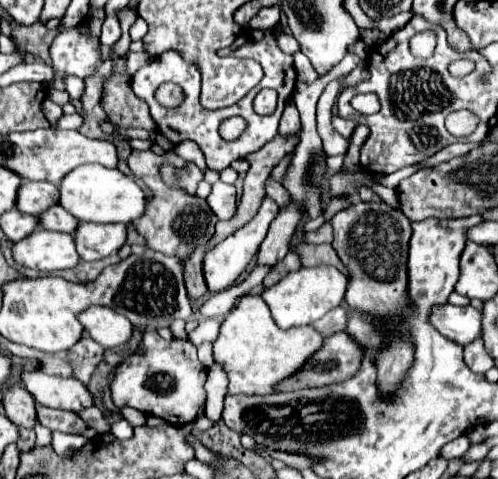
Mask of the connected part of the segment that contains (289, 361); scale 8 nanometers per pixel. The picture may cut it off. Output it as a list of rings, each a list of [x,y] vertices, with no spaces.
[[[246,294],[224,318],[220,334],[212,344],[212,356],[228,376],[228,394],[272,394],[272,386],[300,370],[318,346],[322,346],[322,336],[312,326],[282,330],[270,318],[266,302],[260,296]]]

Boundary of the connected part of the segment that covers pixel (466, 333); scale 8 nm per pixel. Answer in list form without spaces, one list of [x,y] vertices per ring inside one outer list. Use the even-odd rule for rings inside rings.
[[[444,304],[440,308],[436,306],[430,320],[438,328],[438,332],[458,344],[470,344],[482,338],[482,311],[471,305],[460,307]]]

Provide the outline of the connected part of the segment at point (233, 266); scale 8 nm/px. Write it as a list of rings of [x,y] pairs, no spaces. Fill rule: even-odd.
[[[264,198],[256,218],[252,218],[252,222],[248,222],[246,226],[242,226],[240,230],[236,230],[234,234],[230,234],[226,240],[222,240],[220,244],[216,244],[206,256],[204,256],[204,280],[206,286],[212,294],[226,290],[228,286],[232,286],[236,282],[236,278],[244,272],[244,268],[248,266],[248,262],[252,260],[252,256],[256,256],[260,242],[266,238],[268,234],[268,226],[274,220],[274,216],[280,212],[280,208],[276,206],[276,202],[272,202],[270,198]]]

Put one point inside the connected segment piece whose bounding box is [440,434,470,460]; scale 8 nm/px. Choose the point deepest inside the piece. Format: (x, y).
(455, 449)

